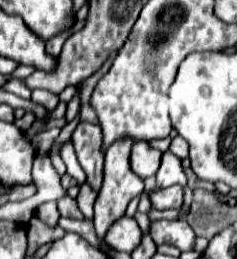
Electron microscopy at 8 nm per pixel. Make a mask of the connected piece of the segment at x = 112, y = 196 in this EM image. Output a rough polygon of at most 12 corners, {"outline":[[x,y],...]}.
{"outline":[[132,140],[106,150],[94,226],[104,238],[144,182],[130,168]]}

